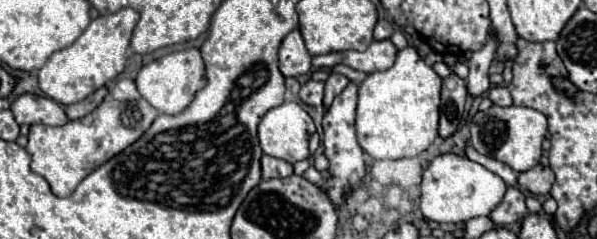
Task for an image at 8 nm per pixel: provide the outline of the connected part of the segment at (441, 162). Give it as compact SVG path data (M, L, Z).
M452 153L438 155L422 175L420 209L434 223L466 223L468 219L490 215L504 199L508 185L486 167Z

